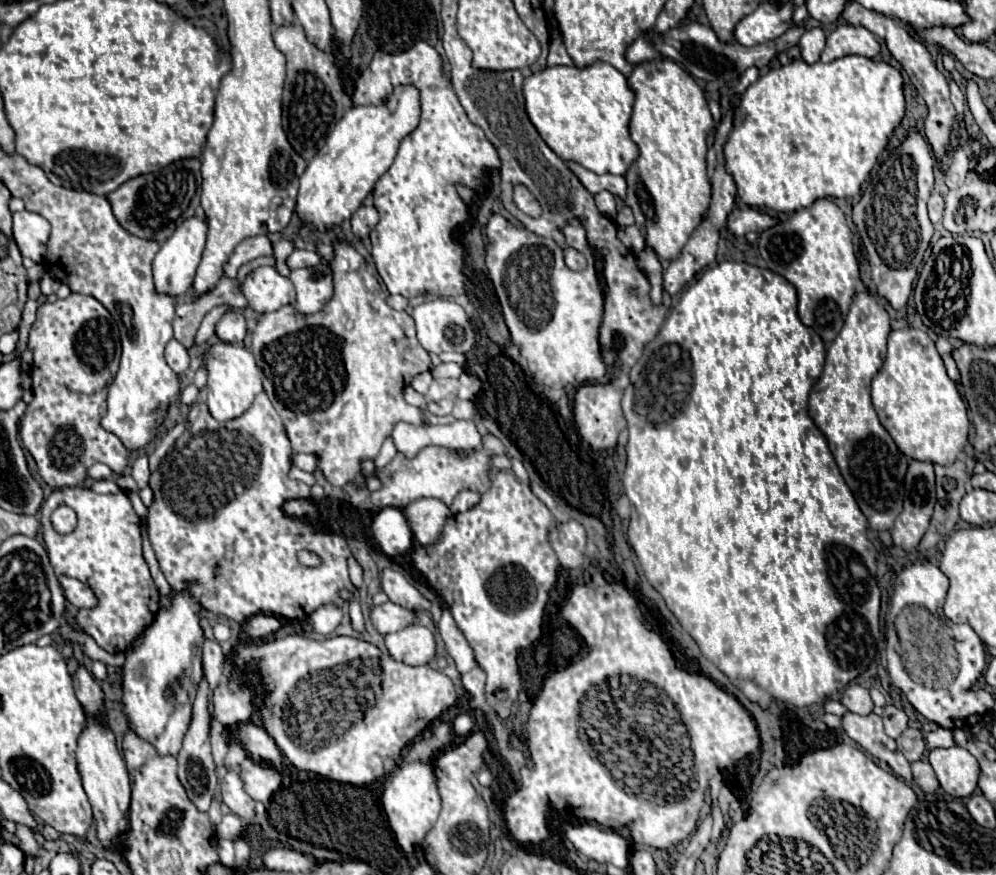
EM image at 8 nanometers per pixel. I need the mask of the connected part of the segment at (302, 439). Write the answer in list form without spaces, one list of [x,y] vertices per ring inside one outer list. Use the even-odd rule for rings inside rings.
[[[345,242],[335,244],[335,260],[331,262],[331,268],[335,280],[333,300],[321,312],[311,316],[299,314],[291,306],[263,314],[253,330],[251,350],[255,354],[257,366],[263,370],[263,388],[283,418],[293,452],[317,456],[317,464],[325,478],[335,486],[345,486],[355,474],[359,474],[361,460],[375,458],[379,454],[379,448],[393,432],[395,422],[403,420],[421,424],[423,410],[409,406],[403,400],[403,390],[413,376],[431,370],[431,358],[415,338],[413,318],[407,312],[389,308],[379,280],[369,274],[367,262],[355,248]]]

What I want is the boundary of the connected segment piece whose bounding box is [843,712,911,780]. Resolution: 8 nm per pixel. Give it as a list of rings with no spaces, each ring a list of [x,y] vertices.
[[[847,712],[843,716],[843,730],[869,754],[875,758],[887,762],[891,770],[897,776],[903,776],[905,780],[911,780],[911,768],[909,762],[899,752],[893,738],[889,738],[883,730],[883,722],[877,714],[859,716],[853,712]]]

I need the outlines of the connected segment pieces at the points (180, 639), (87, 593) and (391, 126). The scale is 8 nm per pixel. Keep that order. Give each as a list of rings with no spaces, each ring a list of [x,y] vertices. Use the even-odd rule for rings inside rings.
[[[187,592],[173,594],[173,606],[169,610],[163,610],[157,614],[155,622],[145,630],[143,644],[133,650],[125,660],[125,672],[123,672],[123,704],[125,714],[129,718],[131,728],[135,732],[151,742],[159,754],[177,754],[179,746],[183,742],[183,734],[187,732],[187,726],[191,722],[191,706],[195,700],[195,690],[199,684],[199,678],[203,676],[203,662],[201,662],[201,644],[203,644],[203,630],[199,624],[199,612],[201,606],[191,598]]]
[[[59,576],[59,582],[61,582],[63,590],[65,590],[67,600],[75,608],[95,608],[97,606],[97,596],[87,584],[83,584],[83,582],[75,580],[75,578],[67,578],[67,576]]]
[[[397,86],[383,106],[355,106],[331,130],[325,146],[299,178],[295,212],[303,224],[319,232],[341,226],[363,204],[381,174],[391,166],[399,142],[419,124],[419,90]]]

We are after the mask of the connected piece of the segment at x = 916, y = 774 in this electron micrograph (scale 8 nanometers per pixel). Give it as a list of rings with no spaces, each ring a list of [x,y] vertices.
[[[917,760],[911,764],[913,768],[913,780],[921,786],[923,792],[935,792],[939,788],[939,780],[927,760]]]

